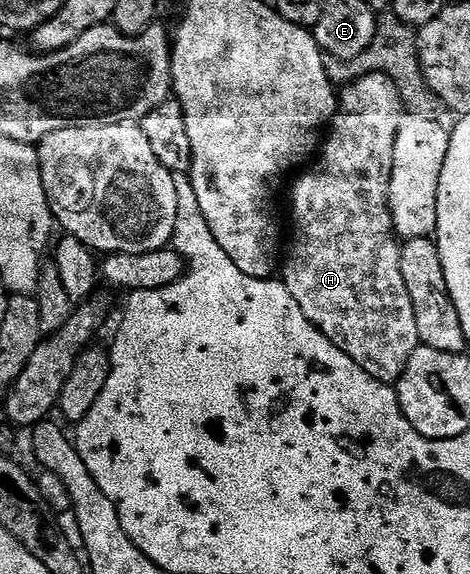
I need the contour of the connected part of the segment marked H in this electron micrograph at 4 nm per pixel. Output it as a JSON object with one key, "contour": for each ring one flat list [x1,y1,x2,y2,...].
{"contour":[[370,73,367,77,356,79,351,85,347,85,341,90,340,96,338,97,338,107,332,117,332,124,325,134,324,144,321,146,316,160,309,168,302,171,307,171,307,173,299,172,297,174,297,177,299,176,298,182,295,183,294,194,290,197,290,205,294,208,294,238,290,241,290,254,288,254,287,257,285,254,284,264,280,269,281,280,284,282,287,291,292,295,292,299,296,299,300,311,304,311,307,319,309,319,336,348,344,350,365,373,372,375,372,379,382,381,385,385,389,386,393,386,401,379,402,373,408,367,408,361,412,359,412,355,418,350,420,344,418,339,418,324,416,323,416,311,412,305,412,295,408,295,408,287,404,283,404,271,400,271,402,245,395,234,394,216,390,213,390,176,392,175,392,167,394,166,396,137,398,135,398,129,402,125,403,116,404,106,402,96,398,93,398,89,394,85,394,80,392,80,391,77,387,77,385,73]]}

